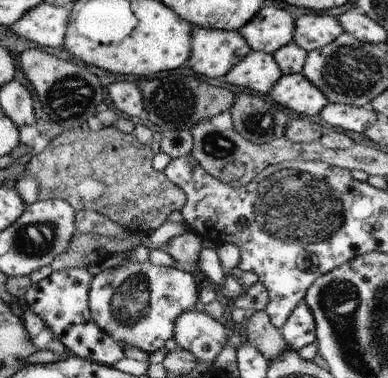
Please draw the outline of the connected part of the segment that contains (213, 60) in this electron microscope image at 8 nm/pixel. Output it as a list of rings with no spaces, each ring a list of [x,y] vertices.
[[[196,25],[193,31],[192,53],[187,66],[208,79],[223,79],[253,50],[240,31],[222,31]]]

